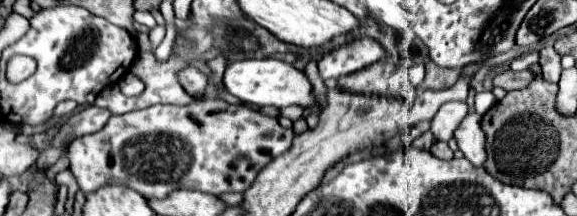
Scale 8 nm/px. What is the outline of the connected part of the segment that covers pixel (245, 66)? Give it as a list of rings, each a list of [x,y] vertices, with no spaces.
[[[265,57],[265,59],[243,59],[243,61],[235,61],[231,65],[227,65],[225,75],[223,75],[223,83],[227,87],[227,91],[237,97],[241,103],[251,103],[257,107],[263,105],[271,105],[271,107],[289,107],[289,105],[299,105],[303,109],[319,109],[323,105],[323,101],[319,99],[319,95],[315,93],[313,85],[309,83],[309,79],[305,77],[303,71],[295,69],[293,65],[273,59],[273,57]]]

